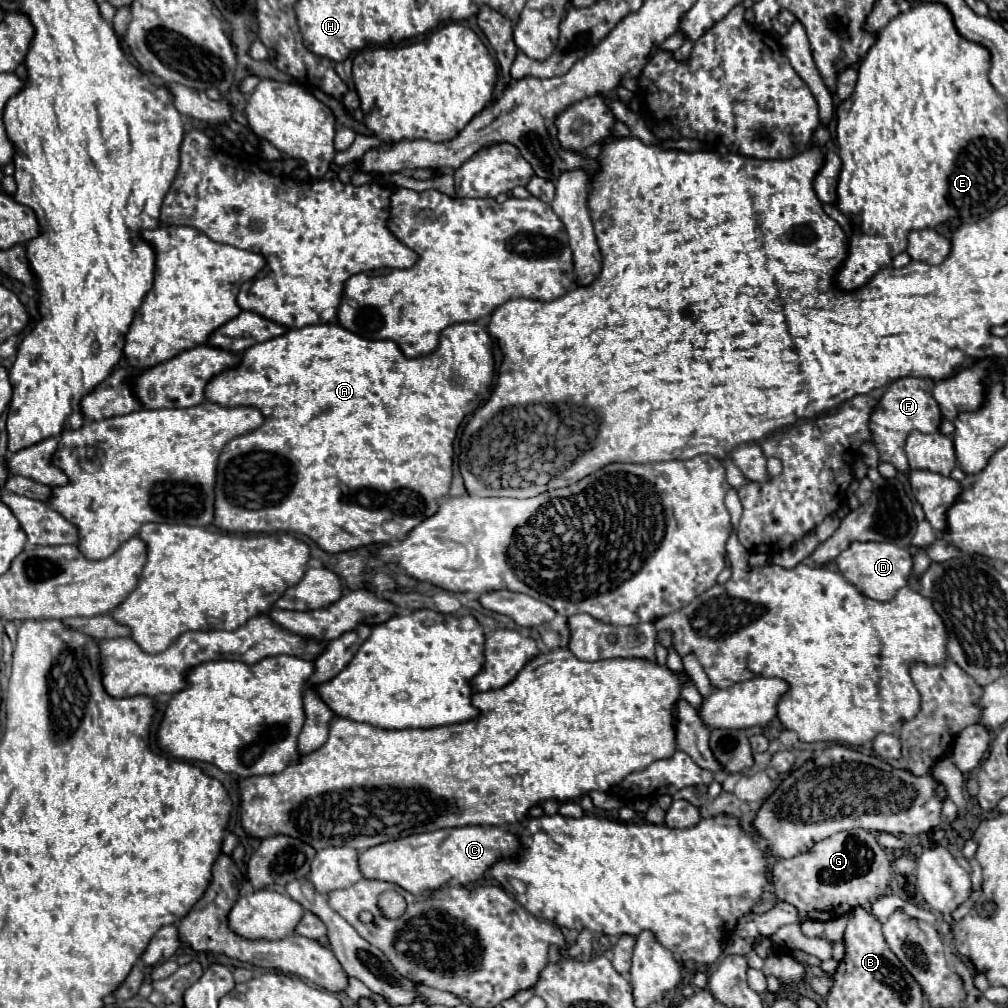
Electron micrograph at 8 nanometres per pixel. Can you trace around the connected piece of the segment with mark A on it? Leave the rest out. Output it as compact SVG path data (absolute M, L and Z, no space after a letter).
M461 322L445 328L441 332L439 348L419 358L403 356L399 346L391 340L365 340L341 328L339 324L305 326L299 330L289 330L287 334L267 340L263 344L251 346L241 356L241 364L237 368L221 372L205 388L207 400L211 402L217 402L221 406L257 406L265 416L265 422L263 426L259 426L259 430L233 438L225 446L225 452L221 452L219 456L217 486L215 486L215 526L219 526L225 532L243 532L243 534L299 532L309 536L325 552L347 552L369 544L402 541L417 524L433 516L439 508L439 500L447 496L449 486L453 482L453 440L457 436L463 418L475 412L487 400L489 386L493 382L493 372L495 372L495 360L491 350L491 336L477 322Z

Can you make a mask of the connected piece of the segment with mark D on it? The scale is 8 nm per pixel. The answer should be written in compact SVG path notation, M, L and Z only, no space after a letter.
M853 542L845 552L837 556L839 572L865 596L873 600L893 600L897 590L909 584L913 572L913 556L907 548L891 542Z

